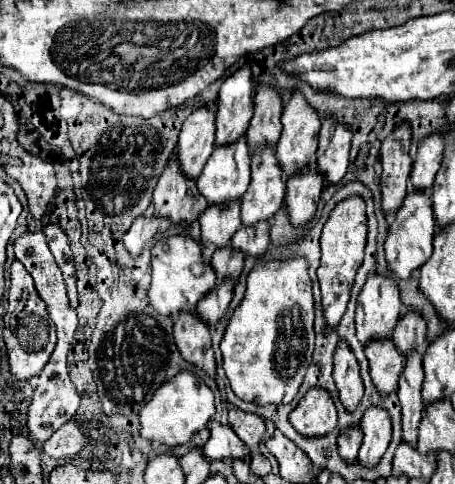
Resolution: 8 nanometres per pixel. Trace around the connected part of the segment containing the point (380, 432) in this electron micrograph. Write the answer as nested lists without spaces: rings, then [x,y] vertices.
[[[371,407],[361,419],[363,443],[359,449],[359,465],[375,467],[385,455],[391,441],[391,419],[385,409]]]

